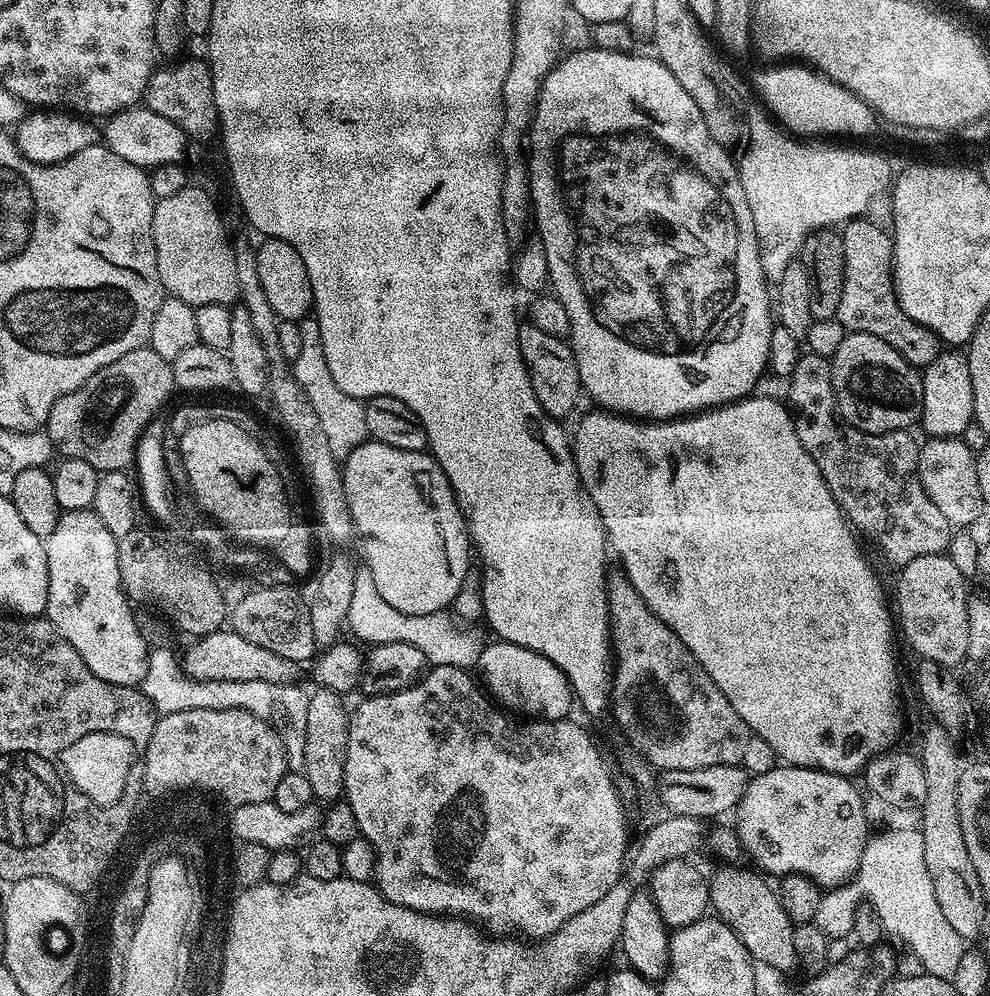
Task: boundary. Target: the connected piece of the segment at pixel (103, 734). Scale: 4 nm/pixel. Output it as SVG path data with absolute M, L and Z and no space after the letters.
M90 728L80 732L74 740L64 744L64 764L72 778L98 802L110 802L118 792L138 792L138 781L141 779L141 765L144 756L134 752L136 740L130 734L112 734L112 730Z

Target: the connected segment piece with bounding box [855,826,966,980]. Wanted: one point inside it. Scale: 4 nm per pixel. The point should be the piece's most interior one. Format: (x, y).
(892, 873)

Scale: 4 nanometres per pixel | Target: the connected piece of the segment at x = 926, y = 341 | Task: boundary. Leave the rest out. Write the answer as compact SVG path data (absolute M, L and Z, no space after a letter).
M853 218L843 225L844 237L844 281L842 282L842 302L838 302L835 319L840 321L845 333L861 332L874 334L874 338L882 338L906 362L917 370L922 370L938 358L942 351L940 337L914 322L902 310L896 297L896 286L892 275L894 249L892 237L887 231L883 232L876 224L864 220L868 218Z

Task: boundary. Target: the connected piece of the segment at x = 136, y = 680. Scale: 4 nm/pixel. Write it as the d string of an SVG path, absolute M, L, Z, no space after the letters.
M91 510L83 512L61 511L54 530L46 538L44 549L48 559L48 610L46 619L78 650L82 662L98 678L111 684L143 685L144 675L148 669L147 659L150 655L148 645L142 642L138 634L134 608L126 599L124 587L120 584L118 574L117 536L110 534L106 526Z

